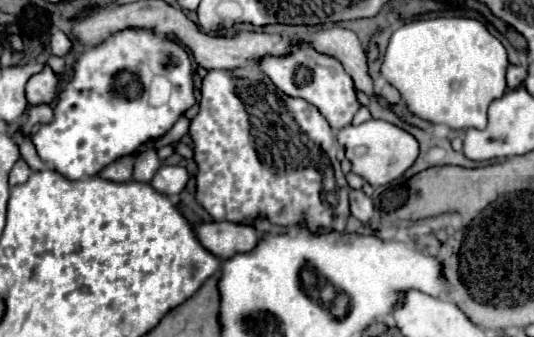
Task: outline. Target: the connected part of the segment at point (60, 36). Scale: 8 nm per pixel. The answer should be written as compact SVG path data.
M54 31L54 33L52 33L52 43L50 43L50 47L52 47L52 53L54 53L54 55L64 57L66 53L72 51L72 39L68 39L68 35L62 33L62 31Z

